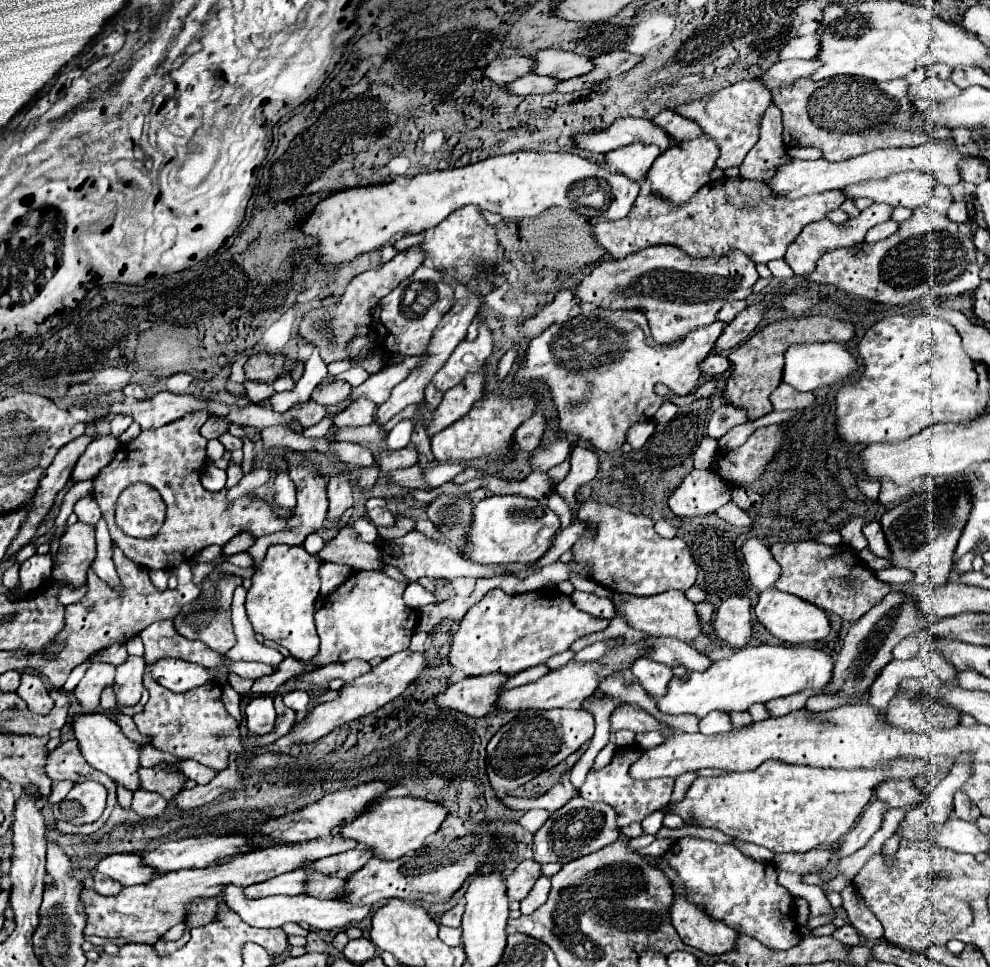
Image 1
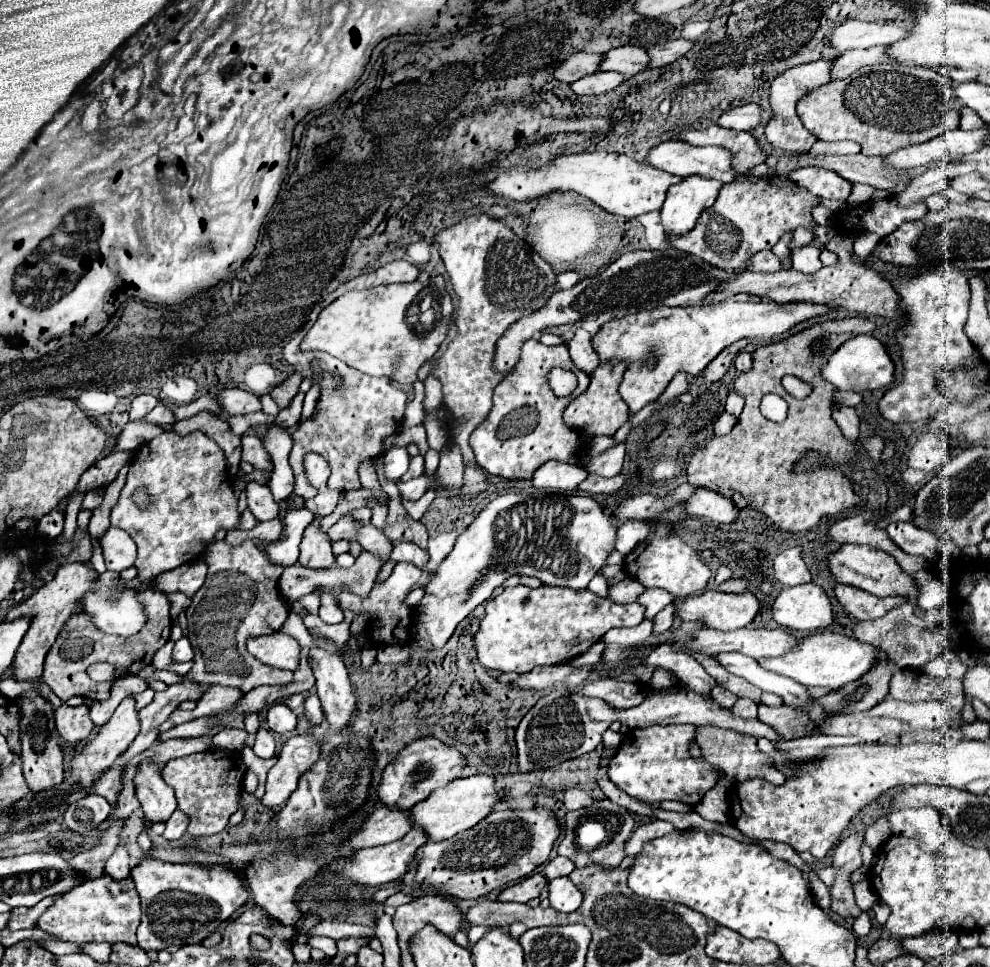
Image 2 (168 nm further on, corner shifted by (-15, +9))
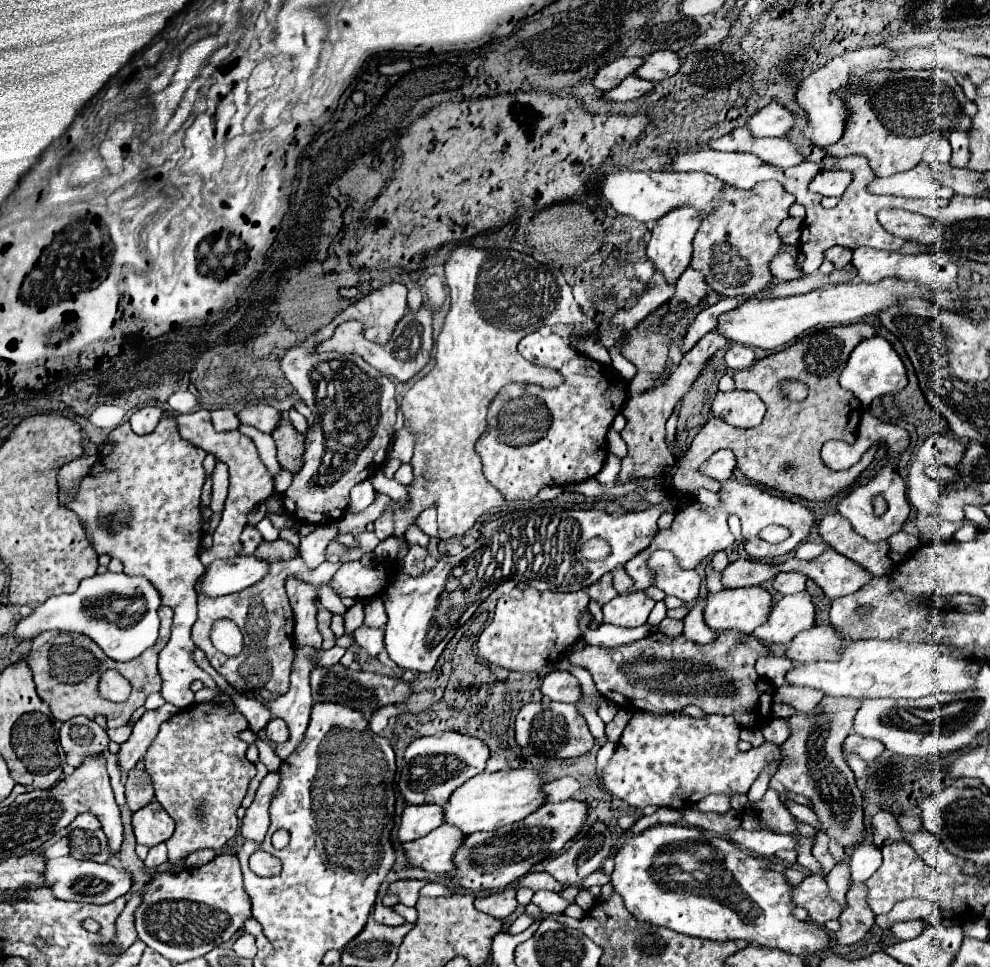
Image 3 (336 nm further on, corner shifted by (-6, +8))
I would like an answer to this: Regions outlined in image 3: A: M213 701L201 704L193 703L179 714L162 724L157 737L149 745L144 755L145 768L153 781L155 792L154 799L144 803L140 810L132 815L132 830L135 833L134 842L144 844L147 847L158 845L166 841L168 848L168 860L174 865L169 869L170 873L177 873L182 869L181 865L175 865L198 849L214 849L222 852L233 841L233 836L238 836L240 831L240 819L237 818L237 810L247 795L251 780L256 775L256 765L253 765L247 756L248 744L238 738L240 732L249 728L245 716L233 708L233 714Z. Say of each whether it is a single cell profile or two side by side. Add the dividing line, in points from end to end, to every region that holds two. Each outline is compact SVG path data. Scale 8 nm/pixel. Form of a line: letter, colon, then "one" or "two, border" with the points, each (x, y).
A: two, border (154, 799), (174, 823), (172, 833), (166, 841)

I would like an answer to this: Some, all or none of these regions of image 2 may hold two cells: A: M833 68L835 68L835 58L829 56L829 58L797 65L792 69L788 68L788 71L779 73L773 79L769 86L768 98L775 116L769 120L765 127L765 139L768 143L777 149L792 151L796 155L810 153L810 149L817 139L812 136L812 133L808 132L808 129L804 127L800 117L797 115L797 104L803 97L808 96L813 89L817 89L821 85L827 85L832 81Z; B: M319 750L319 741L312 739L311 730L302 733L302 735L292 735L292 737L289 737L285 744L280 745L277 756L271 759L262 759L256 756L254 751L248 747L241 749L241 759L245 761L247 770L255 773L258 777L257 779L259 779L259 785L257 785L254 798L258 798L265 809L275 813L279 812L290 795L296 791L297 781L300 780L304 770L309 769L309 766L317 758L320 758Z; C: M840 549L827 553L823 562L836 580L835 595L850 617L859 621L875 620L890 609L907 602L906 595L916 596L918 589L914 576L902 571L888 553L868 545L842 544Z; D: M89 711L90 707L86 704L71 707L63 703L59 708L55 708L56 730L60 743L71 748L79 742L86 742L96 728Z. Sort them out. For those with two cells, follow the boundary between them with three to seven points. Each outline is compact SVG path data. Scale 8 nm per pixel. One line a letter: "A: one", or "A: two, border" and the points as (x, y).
A: one
B: two, border (277, 756), (275, 763), (266, 773), (264, 793), (261, 800)
C: two, border (836, 582), (855, 586), (876, 596), (904, 596)
D: one

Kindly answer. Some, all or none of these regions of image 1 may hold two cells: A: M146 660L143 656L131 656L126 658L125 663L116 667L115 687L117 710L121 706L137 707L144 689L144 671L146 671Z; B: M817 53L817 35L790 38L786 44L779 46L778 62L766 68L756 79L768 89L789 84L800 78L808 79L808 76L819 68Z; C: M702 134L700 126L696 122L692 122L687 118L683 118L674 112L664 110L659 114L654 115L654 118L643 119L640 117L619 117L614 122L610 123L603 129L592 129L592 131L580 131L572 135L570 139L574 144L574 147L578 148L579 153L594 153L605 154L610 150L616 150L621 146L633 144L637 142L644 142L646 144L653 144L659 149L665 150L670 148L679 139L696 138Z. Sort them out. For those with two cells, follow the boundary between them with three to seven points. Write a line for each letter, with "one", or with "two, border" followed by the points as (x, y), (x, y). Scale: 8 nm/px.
A: one
B: two, border (815, 59), (787, 58), (779, 60)
C: two, border (650, 118), (662, 130), (674, 142)

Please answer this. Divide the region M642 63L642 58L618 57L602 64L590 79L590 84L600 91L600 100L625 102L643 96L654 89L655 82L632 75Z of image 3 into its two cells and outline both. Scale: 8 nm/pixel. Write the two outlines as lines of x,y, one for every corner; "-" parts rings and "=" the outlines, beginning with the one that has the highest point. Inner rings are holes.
618,57
602,64
590,79
590,84
599,91
610,89
619,84
626,76
632,76
632,71
642,63
642,58
=
626,76
623,80
619,81
619,84
614,85
610,89
600,91
600,100
605,102
625,102
628,100
634,100
638,96
643,96
646,92
650,92
654,89
656,83
650,80
642,80
641,78
632,76

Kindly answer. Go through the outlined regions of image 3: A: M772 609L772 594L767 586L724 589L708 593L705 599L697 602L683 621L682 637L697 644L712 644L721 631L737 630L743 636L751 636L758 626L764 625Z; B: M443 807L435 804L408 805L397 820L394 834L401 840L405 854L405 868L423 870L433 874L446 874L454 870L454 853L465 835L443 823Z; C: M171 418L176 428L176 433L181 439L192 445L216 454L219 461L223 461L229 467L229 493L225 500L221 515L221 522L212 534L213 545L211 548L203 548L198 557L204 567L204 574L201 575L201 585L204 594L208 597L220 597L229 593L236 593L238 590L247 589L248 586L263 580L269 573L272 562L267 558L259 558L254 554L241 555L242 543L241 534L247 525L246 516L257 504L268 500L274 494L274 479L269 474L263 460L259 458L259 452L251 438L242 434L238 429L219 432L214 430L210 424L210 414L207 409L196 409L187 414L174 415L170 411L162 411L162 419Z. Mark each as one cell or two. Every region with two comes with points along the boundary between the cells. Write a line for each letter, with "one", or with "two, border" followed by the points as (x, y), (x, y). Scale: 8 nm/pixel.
A: two, border (705, 599), (702, 608), (704, 621), (720, 631)
B: two, border (443, 824), (420, 837), (402, 842)
C: two, border (240, 555), (216, 558), (204, 567)

